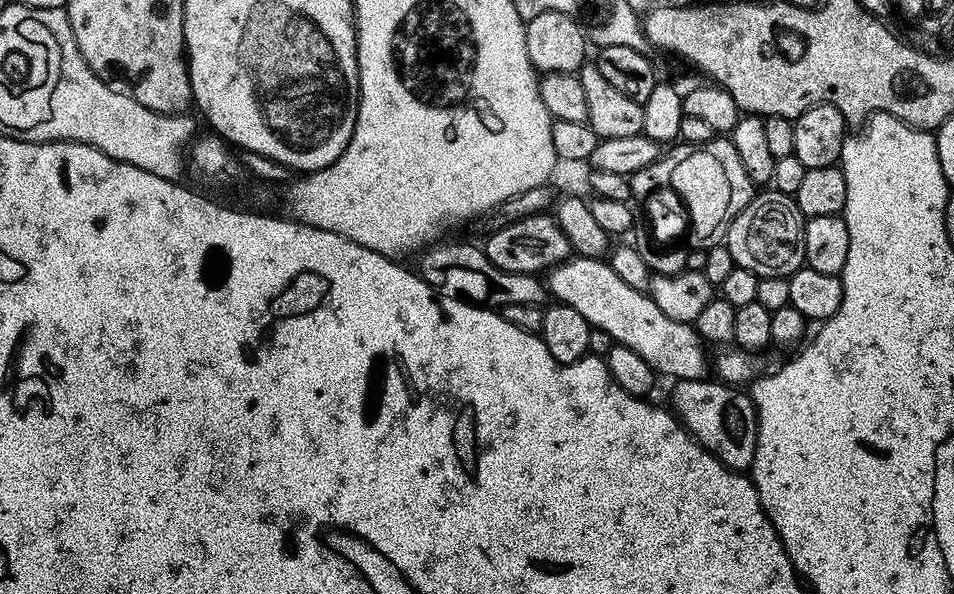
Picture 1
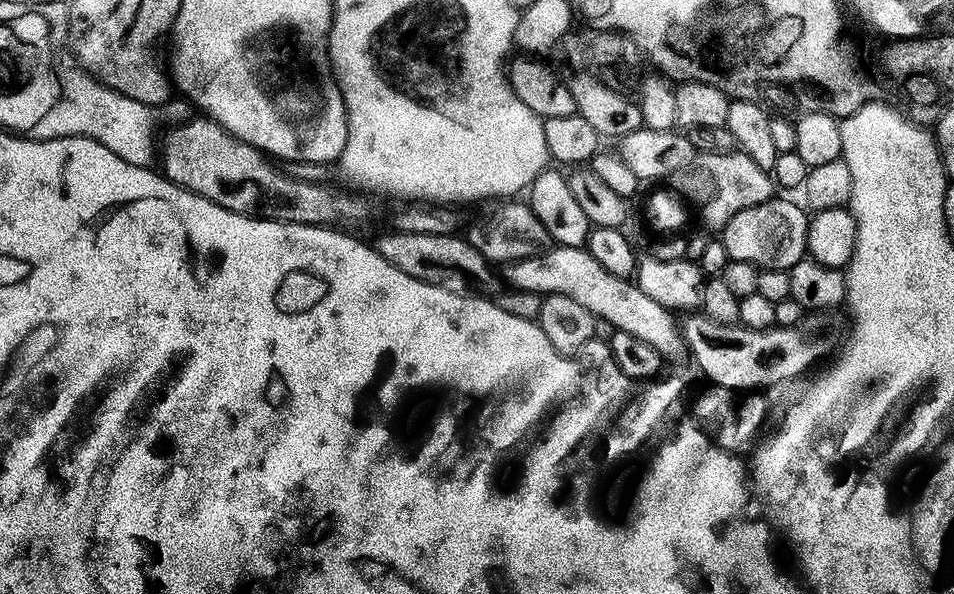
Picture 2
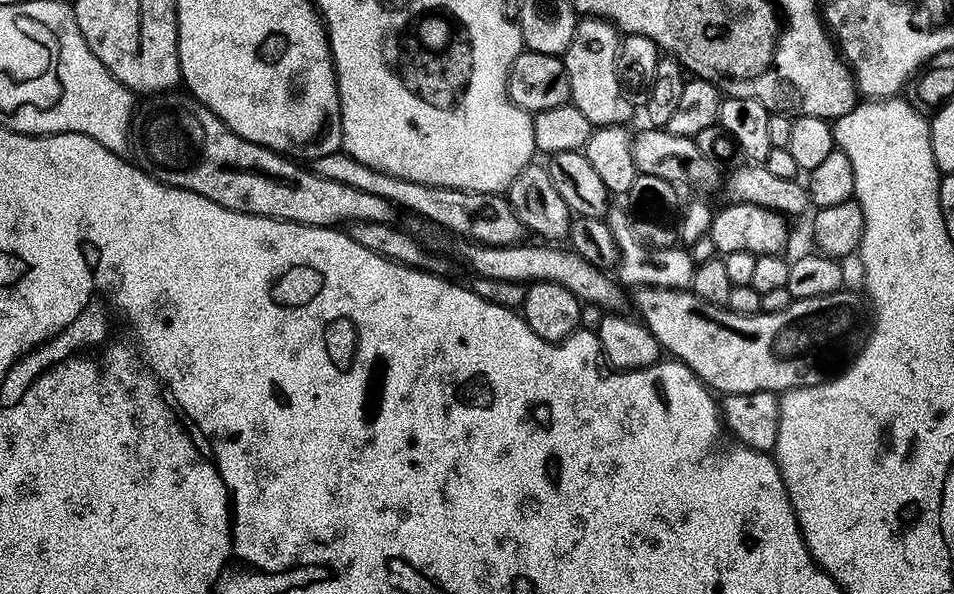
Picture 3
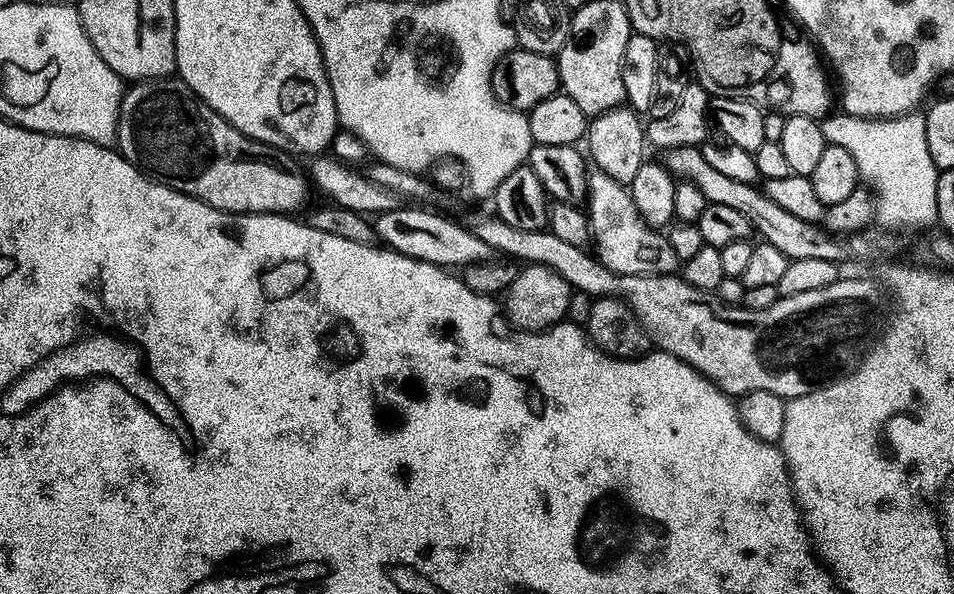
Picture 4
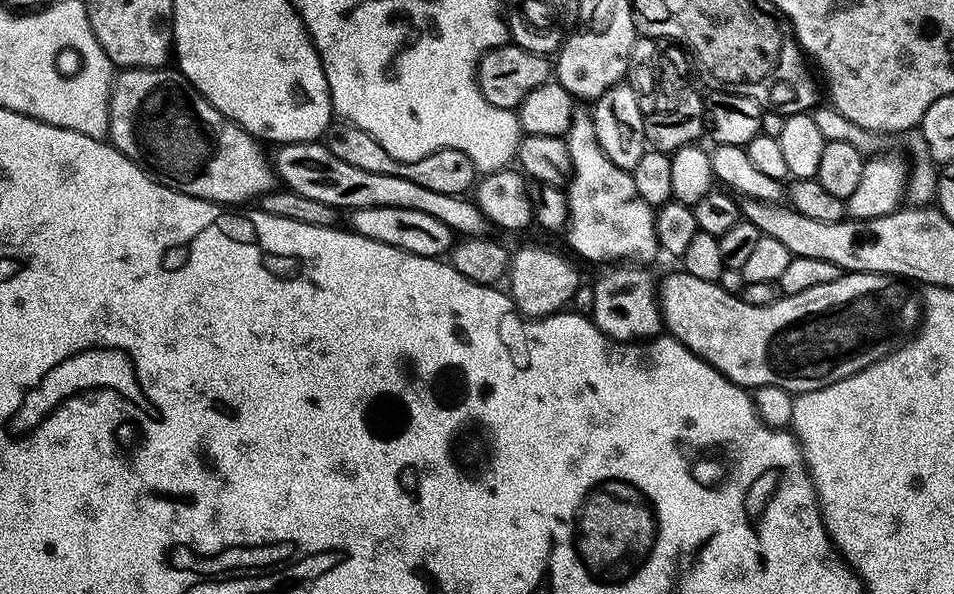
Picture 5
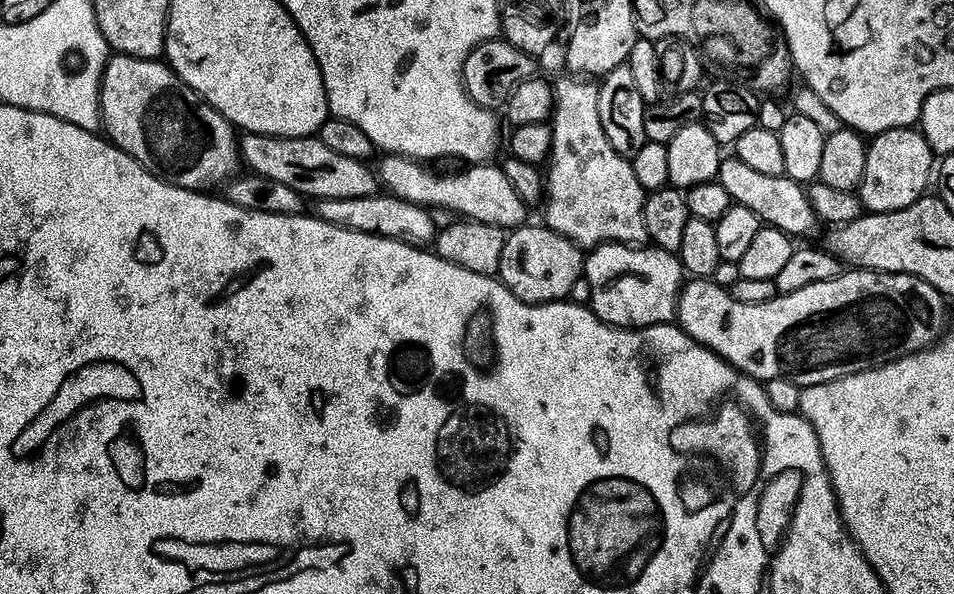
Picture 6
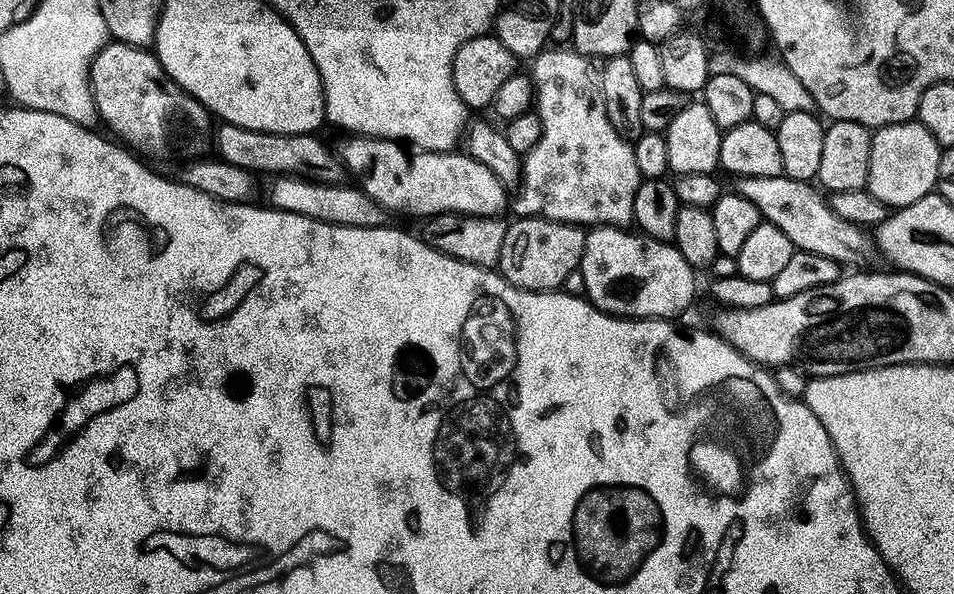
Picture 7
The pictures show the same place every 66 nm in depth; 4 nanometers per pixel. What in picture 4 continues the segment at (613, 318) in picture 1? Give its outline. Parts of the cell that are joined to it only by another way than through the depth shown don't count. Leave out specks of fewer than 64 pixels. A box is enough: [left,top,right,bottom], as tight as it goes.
[375,206,493,270]

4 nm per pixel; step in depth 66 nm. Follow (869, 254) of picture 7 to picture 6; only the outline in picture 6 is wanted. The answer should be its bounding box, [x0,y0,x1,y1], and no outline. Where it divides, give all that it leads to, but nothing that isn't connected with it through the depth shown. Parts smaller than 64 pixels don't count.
[718,154,818,238]

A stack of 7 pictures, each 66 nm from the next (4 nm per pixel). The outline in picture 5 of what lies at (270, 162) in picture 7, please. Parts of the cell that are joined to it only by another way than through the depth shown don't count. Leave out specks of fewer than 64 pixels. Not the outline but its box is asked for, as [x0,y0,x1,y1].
[271,142,490,237]

